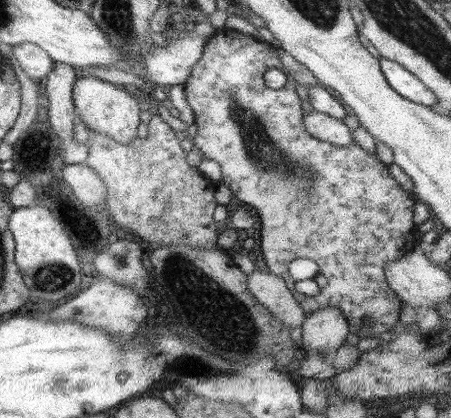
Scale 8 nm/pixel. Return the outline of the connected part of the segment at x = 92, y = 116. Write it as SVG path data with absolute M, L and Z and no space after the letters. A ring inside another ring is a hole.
M94 75L77 78L71 91L77 117L90 132L100 133L121 145L125 145L136 138L136 127L139 125L140 111L138 108L140 99L136 93L99 80Z

